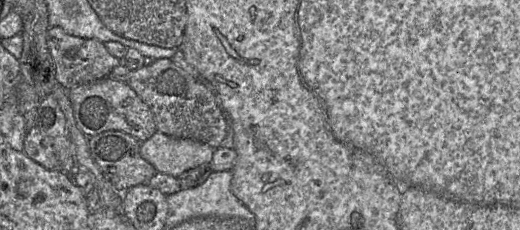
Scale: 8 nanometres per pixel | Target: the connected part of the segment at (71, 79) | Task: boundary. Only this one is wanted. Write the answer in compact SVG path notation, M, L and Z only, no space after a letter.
M60 27L49 28L47 44L54 60L56 81L65 89L104 79L121 64L121 60L108 52L104 43L69 35Z

